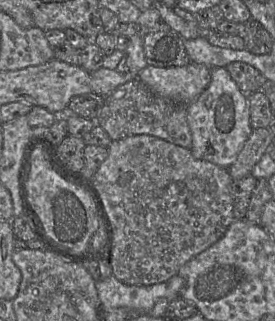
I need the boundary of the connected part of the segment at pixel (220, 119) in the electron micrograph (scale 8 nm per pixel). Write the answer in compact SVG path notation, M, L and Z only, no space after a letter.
M226 67L210 69L210 84L195 102L187 106L187 120L192 134L191 153L196 159L229 168L253 131L248 97L238 88Z

